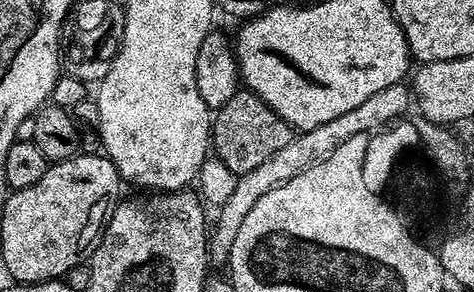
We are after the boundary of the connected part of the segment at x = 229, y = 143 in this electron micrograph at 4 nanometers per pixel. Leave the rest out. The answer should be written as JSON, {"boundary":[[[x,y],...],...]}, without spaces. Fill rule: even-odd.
{"boundary":[[[240,89],[233,97],[229,97],[229,101],[225,101],[225,105],[221,105],[214,112],[211,120],[211,147],[214,154],[236,177],[249,173],[249,169],[257,169],[257,165],[269,161],[273,153],[278,153],[285,145],[289,145],[292,134],[293,129],[276,111],[269,109],[269,105],[261,101],[261,97],[246,89]]]}

